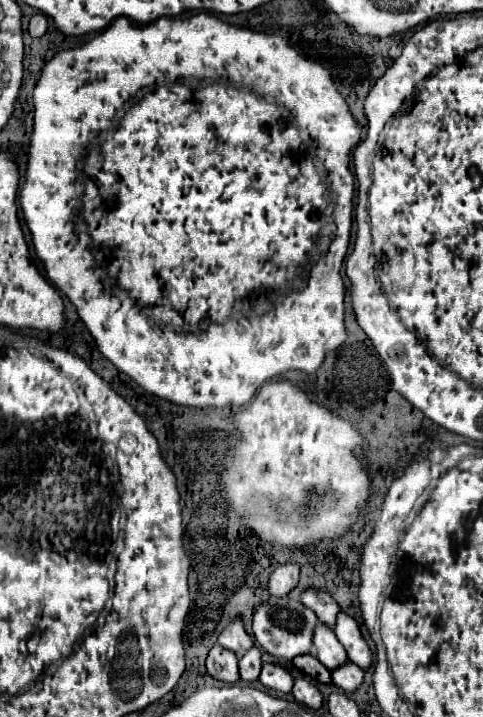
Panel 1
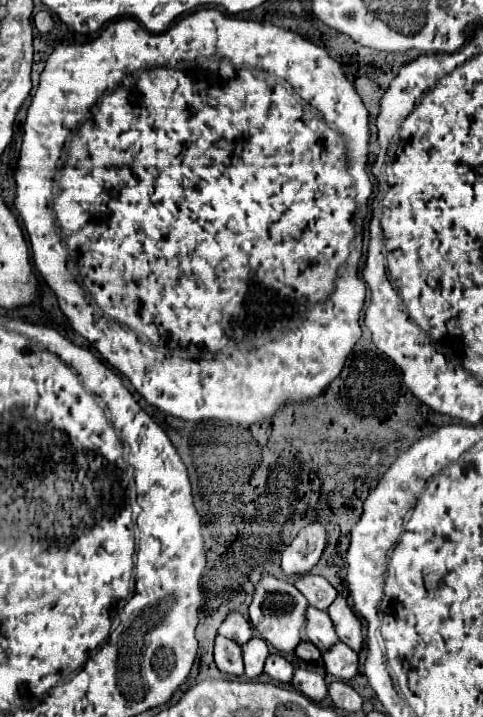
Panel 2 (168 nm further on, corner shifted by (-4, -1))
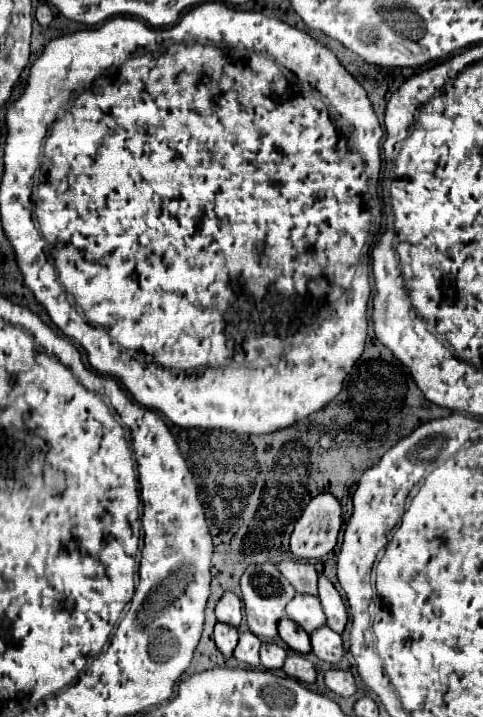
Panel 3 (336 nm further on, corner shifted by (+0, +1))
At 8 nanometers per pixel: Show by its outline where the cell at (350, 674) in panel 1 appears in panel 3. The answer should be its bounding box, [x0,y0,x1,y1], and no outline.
[311,625,343,663]

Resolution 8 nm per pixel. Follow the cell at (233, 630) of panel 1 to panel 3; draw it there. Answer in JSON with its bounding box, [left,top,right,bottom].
[215,591,243,627]

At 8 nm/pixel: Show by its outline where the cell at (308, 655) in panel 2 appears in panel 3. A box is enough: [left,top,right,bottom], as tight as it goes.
[279,617,311,653]

